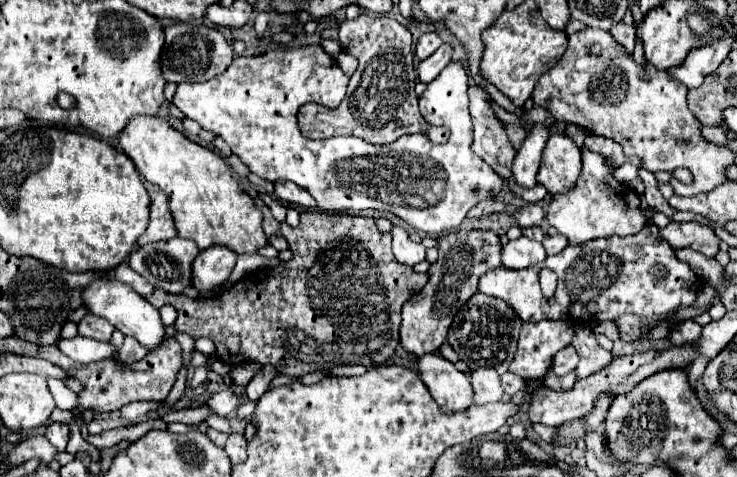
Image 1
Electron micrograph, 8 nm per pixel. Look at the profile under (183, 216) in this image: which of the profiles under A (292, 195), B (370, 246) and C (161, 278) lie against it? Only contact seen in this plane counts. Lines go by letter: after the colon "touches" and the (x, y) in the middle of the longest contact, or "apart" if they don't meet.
A: apart
B: touches (262, 218)
C: touches (190, 239)

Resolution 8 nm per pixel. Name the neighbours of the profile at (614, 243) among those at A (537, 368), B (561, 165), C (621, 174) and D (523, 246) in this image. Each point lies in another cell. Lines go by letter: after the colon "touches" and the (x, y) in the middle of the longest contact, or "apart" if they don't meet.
A: touches (546, 319)
B: apart
C: apart
D: touches (525, 267)

